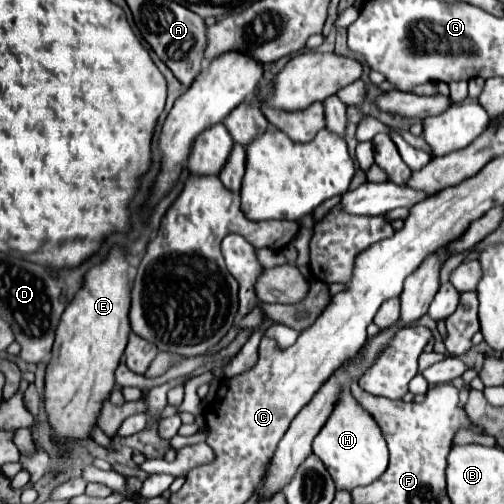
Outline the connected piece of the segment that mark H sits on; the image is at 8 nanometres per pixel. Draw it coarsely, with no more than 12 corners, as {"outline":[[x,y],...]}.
{"outline":[[338,394],[312,442],[338,490],[386,470],[380,426]]}

